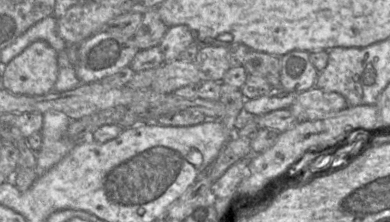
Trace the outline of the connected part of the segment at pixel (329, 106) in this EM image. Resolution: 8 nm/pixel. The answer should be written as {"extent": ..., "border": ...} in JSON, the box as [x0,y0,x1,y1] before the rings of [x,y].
{"extent":[288,86,348,122],"border":[[[316,86],[299,93],[288,109],[298,122],[313,121],[327,118],[348,107],[346,99],[336,92],[325,92]]]}

